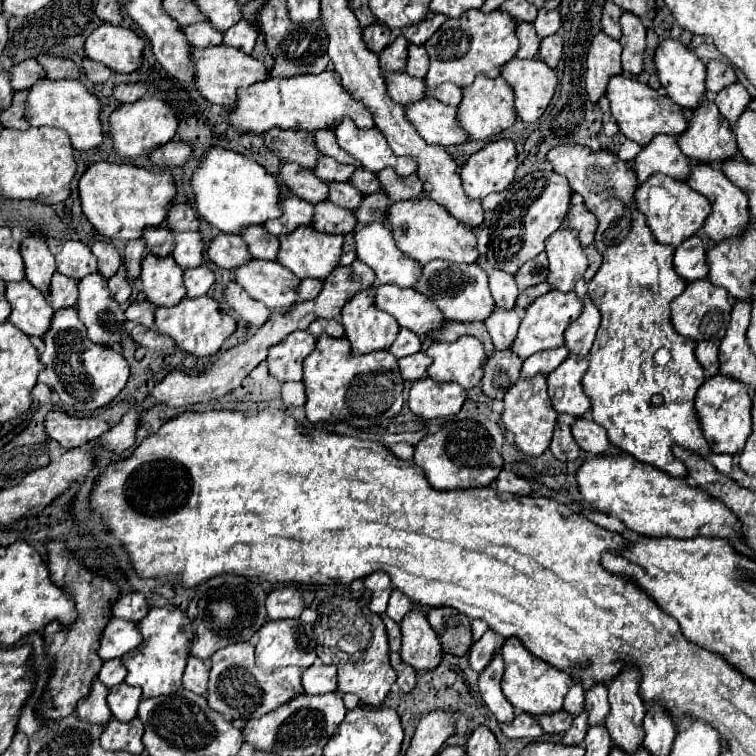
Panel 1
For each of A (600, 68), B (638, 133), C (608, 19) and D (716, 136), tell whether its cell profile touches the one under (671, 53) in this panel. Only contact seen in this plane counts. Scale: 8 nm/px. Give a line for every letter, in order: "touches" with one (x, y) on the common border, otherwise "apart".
A: apart
B: touches (677, 104)
C: apart
D: touches (699, 106)

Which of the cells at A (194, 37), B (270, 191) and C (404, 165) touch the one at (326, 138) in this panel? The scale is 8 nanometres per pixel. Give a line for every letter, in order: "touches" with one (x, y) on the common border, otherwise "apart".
A: apart
B: apart
C: touches (344, 149)

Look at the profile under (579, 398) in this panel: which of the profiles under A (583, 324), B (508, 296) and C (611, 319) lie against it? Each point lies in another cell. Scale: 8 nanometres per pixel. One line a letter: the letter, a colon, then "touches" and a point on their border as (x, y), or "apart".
A: touches (578, 355)
B: apart
C: touches (583, 388)

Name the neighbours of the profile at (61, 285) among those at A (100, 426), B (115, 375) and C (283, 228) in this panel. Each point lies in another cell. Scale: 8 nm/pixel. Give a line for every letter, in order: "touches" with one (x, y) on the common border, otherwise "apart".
A: apart
B: touches (64, 308)
C: apart

